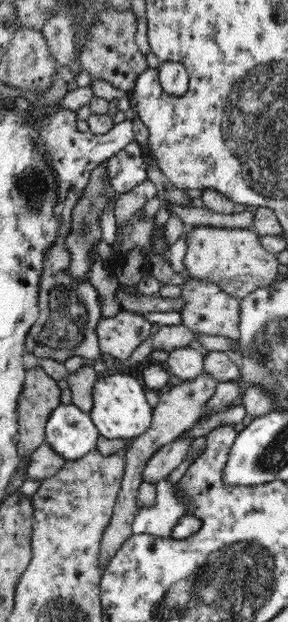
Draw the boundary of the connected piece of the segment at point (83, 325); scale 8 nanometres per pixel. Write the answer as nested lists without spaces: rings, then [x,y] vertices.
[[[73,187],[61,203],[60,213],[62,213],[63,223],[55,245],[46,251],[44,272],[40,279],[40,316],[25,340],[27,351],[33,353],[33,355],[40,359],[55,359],[55,362],[60,363],[64,363],[66,359],[71,357],[87,359],[101,357],[95,327],[97,327],[97,321],[102,316],[95,288],[91,286],[89,281],[77,282],[77,280],[73,280],[71,276],[67,276],[63,272],[65,267],[69,267],[69,252],[63,246],[63,239],[65,239],[67,231],[71,228],[69,226],[71,211],[73,211],[79,197],[80,192]]]

